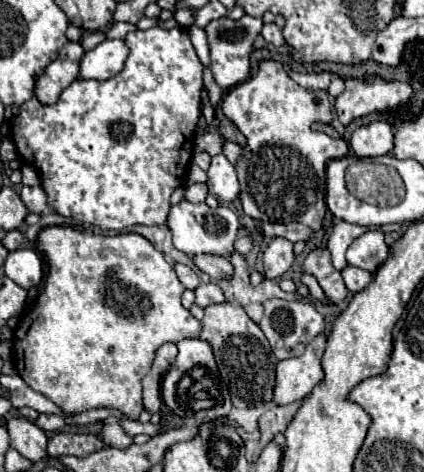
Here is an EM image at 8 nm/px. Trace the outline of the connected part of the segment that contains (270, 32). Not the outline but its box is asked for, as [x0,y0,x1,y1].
[261,23,285,47]

